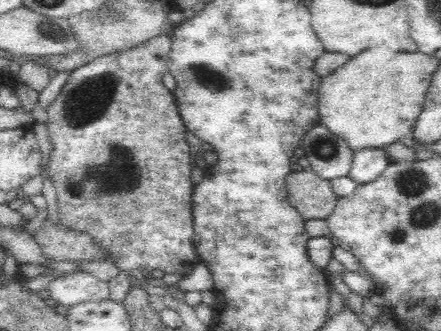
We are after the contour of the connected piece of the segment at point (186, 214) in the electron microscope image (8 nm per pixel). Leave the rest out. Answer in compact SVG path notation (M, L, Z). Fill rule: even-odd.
M158 35L156 38L148 39L147 42L137 44L135 47L121 51L111 52L97 56L85 65L69 72L67 81L61 88L57 99L46 109L48 121L46 128L50 139L50 154L48 159L48 176L56 191L57 211L60 222L68 229L86 233L94 238L94 243L104 247L111 262L115 263L120 270L119 275L108 282L110 288L110 298L121 303L132 285L130 278L139 278L141 270L163 270L167 274L181 274L183 277L189 275L199 264L197 258L197 248L193 244L195 230L193 230L193 207L192 193L195 186L191 185L191 156L190 147L185 140L186 127L184 126L181 114L176 104L176 96L163 87L159 77L163 77L168 71L170 47L172 46L171 35Z

